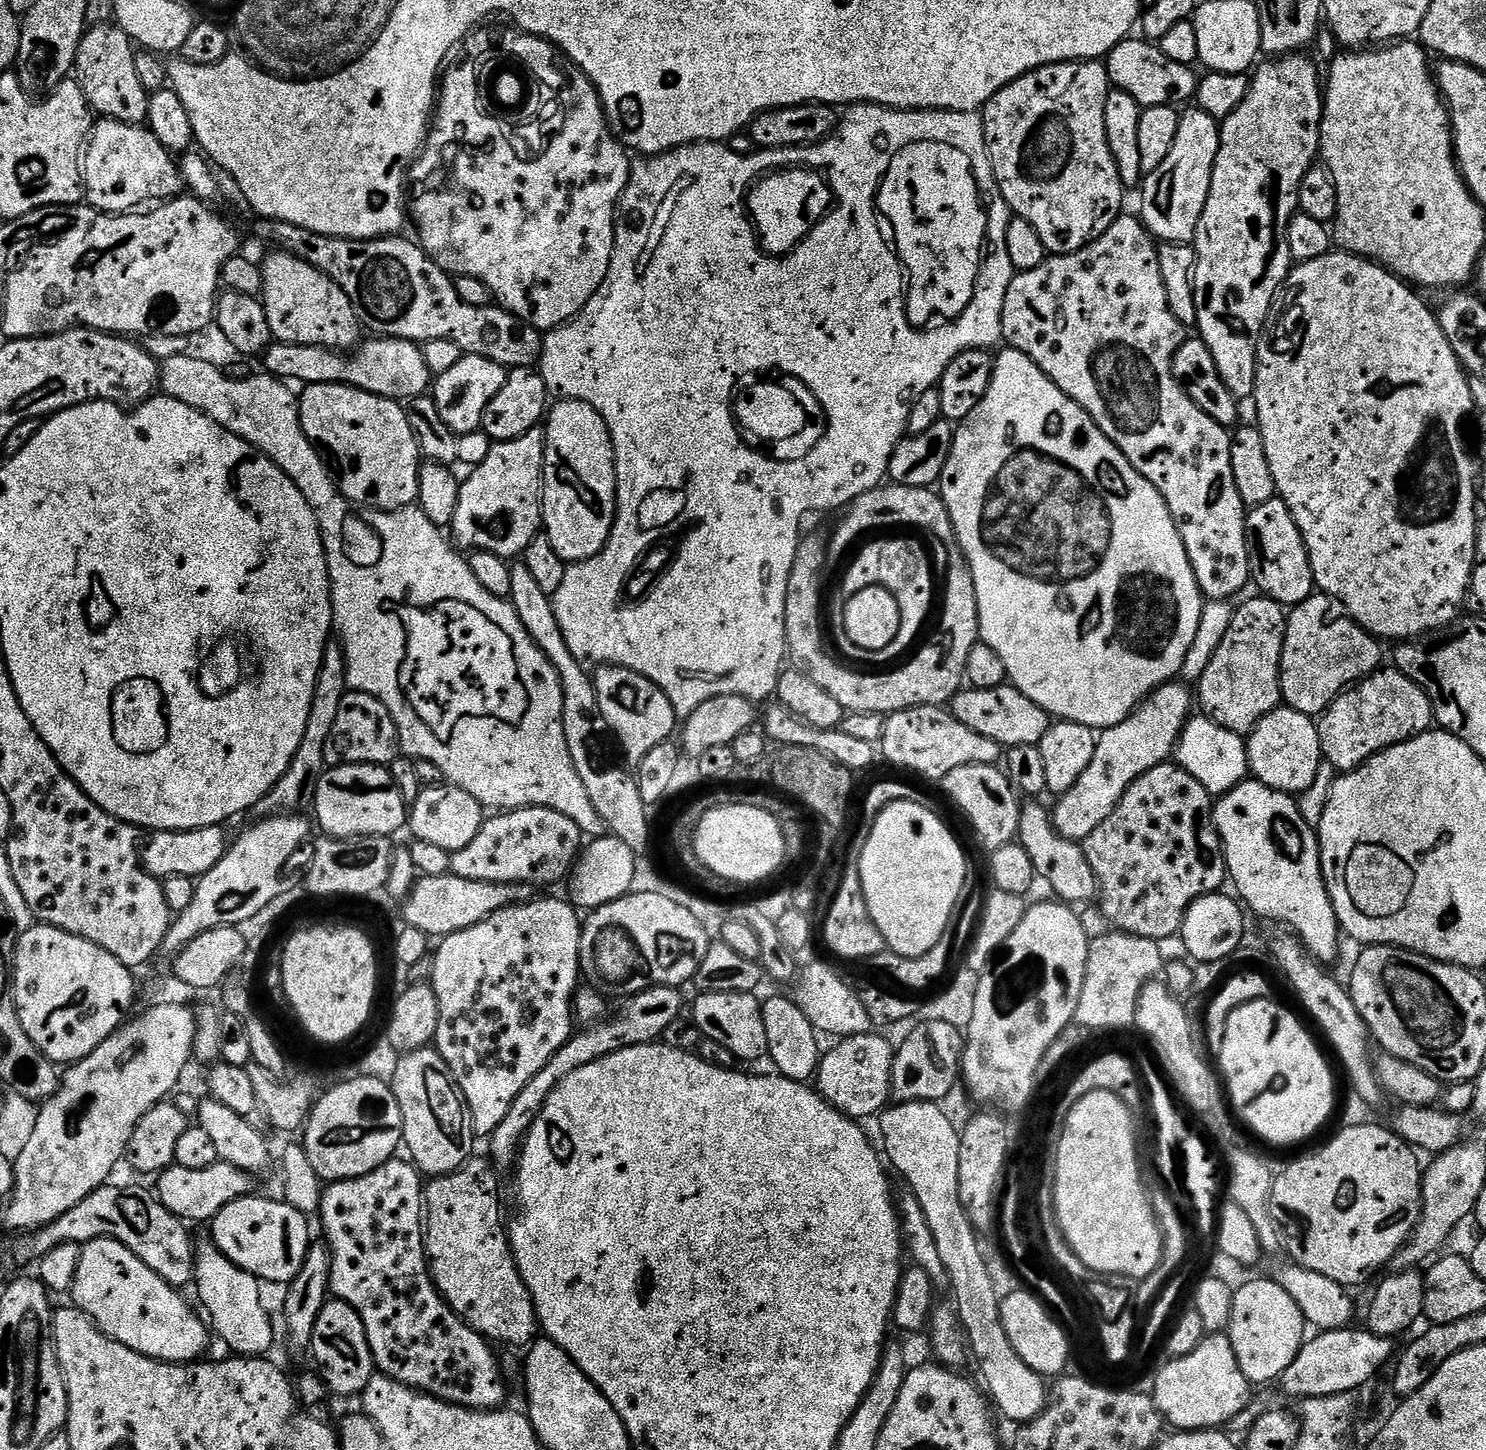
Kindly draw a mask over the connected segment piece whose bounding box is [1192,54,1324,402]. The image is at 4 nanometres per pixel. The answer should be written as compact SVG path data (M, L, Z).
M1289 54L1269 59L1269 64L1261 63L1251 73L1248 93L1246 98L1232 111L1220 124L1220 149L1216 155L1216 161L1212 167L1212 181L1210 182L1210 194L1206 198L1206 206L1202 210L1202 218L1196 227L1194 247L1196 249L1196 270L1192 274L1194 286L1194 302L1196 303L1195 327L1200 328L1199 339L1206 342L1210 354L1214 354L1214 366L1218 366L1218 374L1222 382L1226 382L1226 390L1236 396L1237 401L1251 397L1256 391L1256 347L1260 336L1264 332L1264 325L1269 323L1268 311L1273 308L1278 300L1278 293L1285 287L1293 263L1288 245L1288 223L1296 215L1300 207L1300 188L1309 179L1308 171L1312 163L1317 163L1320 151L1320 123L1324 117L1324 97L1322 95L1322 76L1316 73L1316 64L1307 60L1304 54Z

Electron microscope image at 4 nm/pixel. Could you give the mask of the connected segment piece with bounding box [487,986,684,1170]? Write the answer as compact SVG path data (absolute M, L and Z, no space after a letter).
M663 986L646 988L631 997L625 1003L628 1005L613 1020L605 1018L580 1030L584 1032L577 1031L570 1037L554 1054L554 1058L550 1058L550 1062L546 1062L546 1066L542 1066L542 1070L538 1070L538 1074L534 1074L534 1078L530 1078L530 1082L526 1082L522 1094L518 1094L518 1098L514 1098L509 1112L506 1113L506 1118L502 1118L502 1126L498 1126L498 1130L492 1132L487 1144L489 1143L488 1148L492 1151L490 1159L493 1165L497 1169L503 1170L508 1167L511 1169L517 1163L524 1138L532 1129L532 1123L538 1118L538 1114L544 1109L546 1098L550 1098L550 1094L556 1086L574 1070L578 1070L584 1064L606 1058L623 1048L659 1041L663 1037L660 1035L679 1018L680 1011L684 1008L684 1000L680 994L682 994L680 988Z

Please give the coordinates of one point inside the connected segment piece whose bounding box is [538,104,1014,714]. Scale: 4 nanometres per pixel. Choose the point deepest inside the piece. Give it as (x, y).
(911, 269)

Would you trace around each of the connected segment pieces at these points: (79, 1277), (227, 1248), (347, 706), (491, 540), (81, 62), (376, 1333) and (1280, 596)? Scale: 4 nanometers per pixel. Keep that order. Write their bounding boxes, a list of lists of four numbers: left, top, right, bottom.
[[70,1238,209,1364],[210,1196,308,1286],[325,690,400,765],[450,428,544,558],[74,23,150,125],[318,1159,508,1412],[1244,498,1316,606]]

